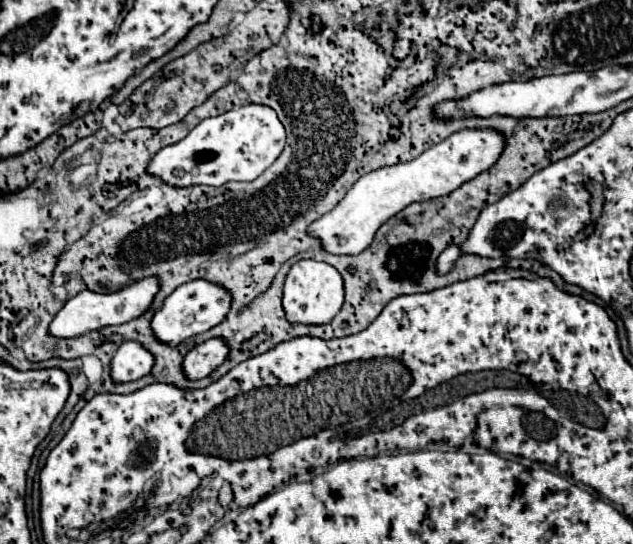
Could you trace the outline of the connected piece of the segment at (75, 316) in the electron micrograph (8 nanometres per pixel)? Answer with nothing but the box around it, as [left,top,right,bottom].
[50,276,160,338]

